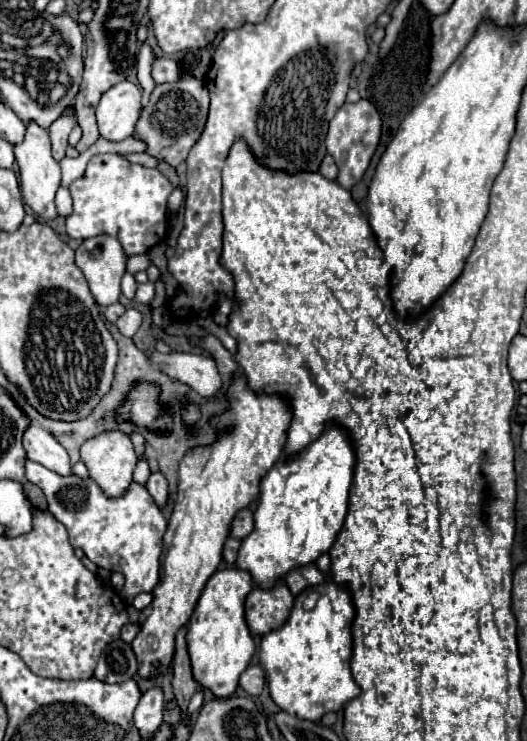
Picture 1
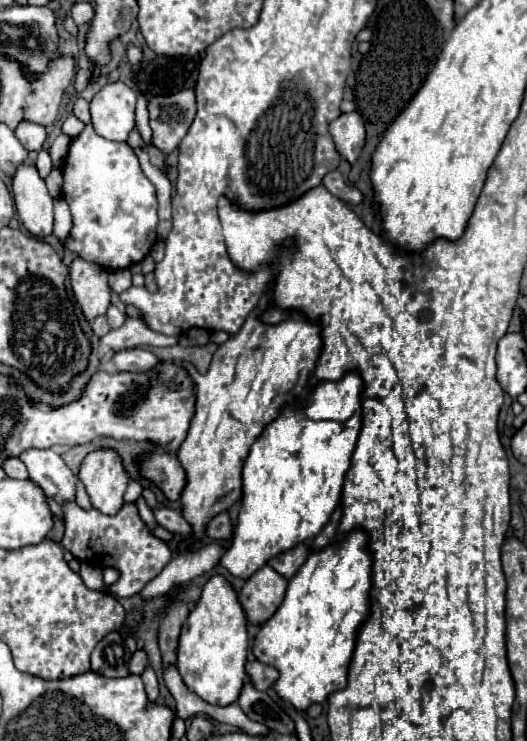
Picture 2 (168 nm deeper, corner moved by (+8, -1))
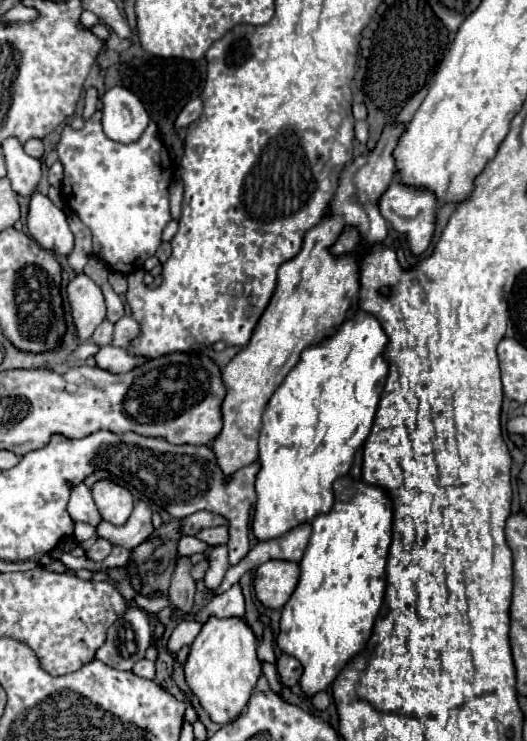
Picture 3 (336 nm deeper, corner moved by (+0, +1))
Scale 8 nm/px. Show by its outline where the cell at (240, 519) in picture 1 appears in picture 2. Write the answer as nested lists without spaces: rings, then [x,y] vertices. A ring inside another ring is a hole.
[[[221,512],[207,524],[207,536],[211,540],[219,540],[219,542],[225,542],[233,536],[233,524],[231,524],[231,518],[227,512]]]

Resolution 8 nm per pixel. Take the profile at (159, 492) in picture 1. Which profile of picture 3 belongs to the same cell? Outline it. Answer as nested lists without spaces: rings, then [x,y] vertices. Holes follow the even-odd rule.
[[[215,526],[215,528],[205,528],[197,534],[197,538],[201,538],[203,542],[207,542],[209,546],[217,546],[217,544],[227,544],[229,540],[229,526]]]

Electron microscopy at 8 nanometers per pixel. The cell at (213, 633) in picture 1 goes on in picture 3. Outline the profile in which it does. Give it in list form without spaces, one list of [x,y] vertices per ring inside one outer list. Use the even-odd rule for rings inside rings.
[[[209,618],[191,644],[191,652],[185,662],[185,682],[199,698],[199,704],[211,720],[217,724],[229,724],[235,720],[247,706],[259,676],[261,662],[257,658],[257,640],[253,630],[239,618]]]

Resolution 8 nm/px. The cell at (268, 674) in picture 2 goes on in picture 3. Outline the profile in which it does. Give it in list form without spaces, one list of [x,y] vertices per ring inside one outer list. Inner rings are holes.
[[[283,654],[277,658],[277,670],[279,670],[279,676],[281,676],[281,682],[285,686],[295,686],[299,684],[299,678],[303,674],[303,666],[297,658],[289,656],[289,654]]]

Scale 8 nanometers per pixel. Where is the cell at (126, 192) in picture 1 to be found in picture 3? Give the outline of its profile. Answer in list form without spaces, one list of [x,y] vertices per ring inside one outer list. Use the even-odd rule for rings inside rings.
[[[97,110],[81,130],[73,130],[69,124],[63,128],[57,154],[65,168],[65,200],[91,230],[97,258],[113,272],[131,274],[139,270],[143,266],[139,262],[155,254],[161,244],[161,232],[171,222],[169,184],[175,166],[159,138],[157,124],[151,122],[137,142],[121,144],[105,136],[101,112]]]

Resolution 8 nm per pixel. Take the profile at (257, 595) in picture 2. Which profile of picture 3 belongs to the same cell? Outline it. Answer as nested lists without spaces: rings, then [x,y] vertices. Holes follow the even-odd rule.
[[[269,560],[255,570],[255,592],[263,606],[281,610],[299,582],[299,564]]]

